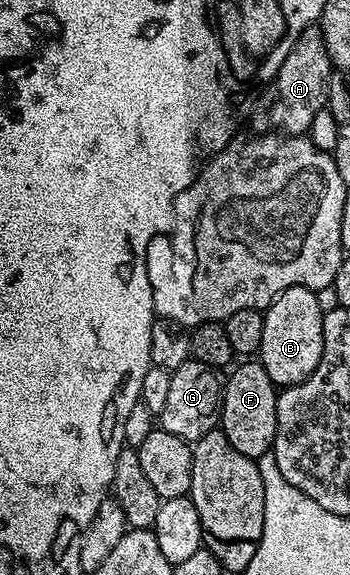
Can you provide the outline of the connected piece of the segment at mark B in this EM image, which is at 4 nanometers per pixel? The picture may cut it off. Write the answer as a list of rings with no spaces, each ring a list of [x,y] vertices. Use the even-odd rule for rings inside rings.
[[[309,288],[285,290],[263,312],[265,334],[261,334],[257,356],[274,384],[299,384],[313,374],[323,353],[323,314],[315,292]]]

